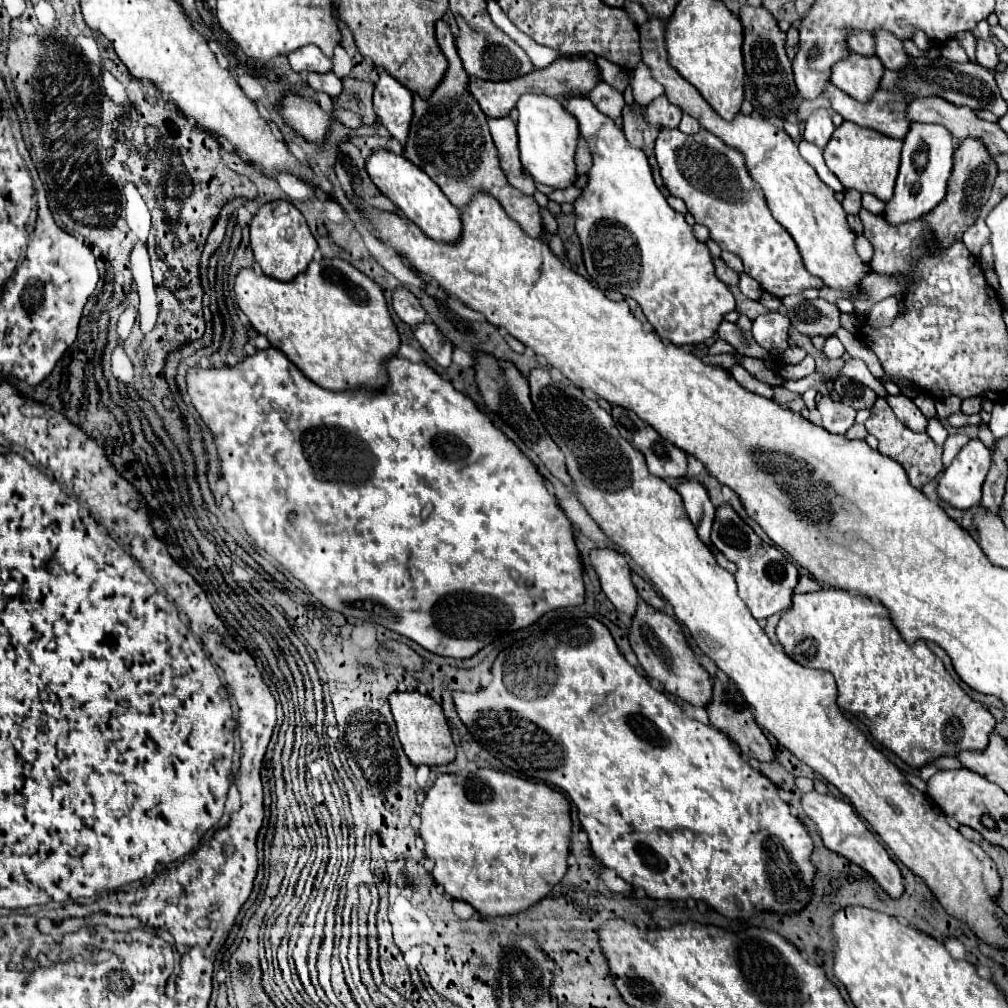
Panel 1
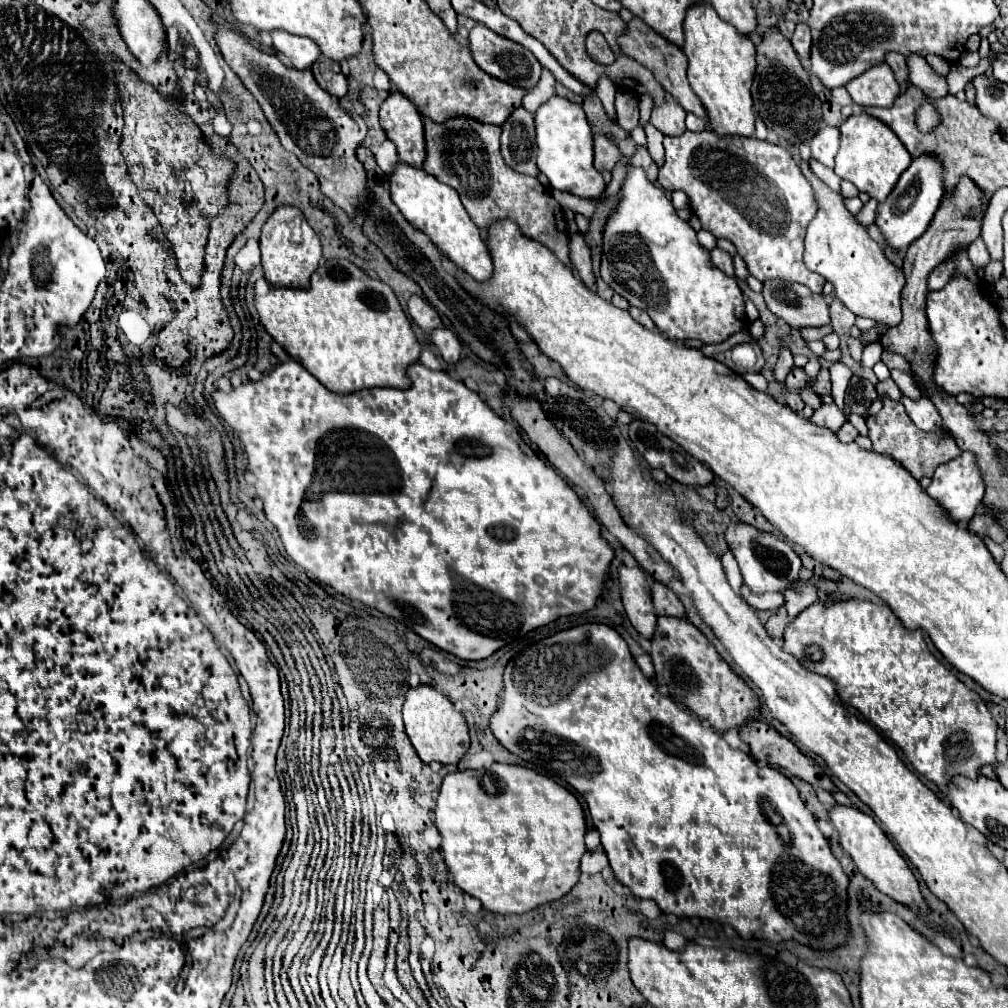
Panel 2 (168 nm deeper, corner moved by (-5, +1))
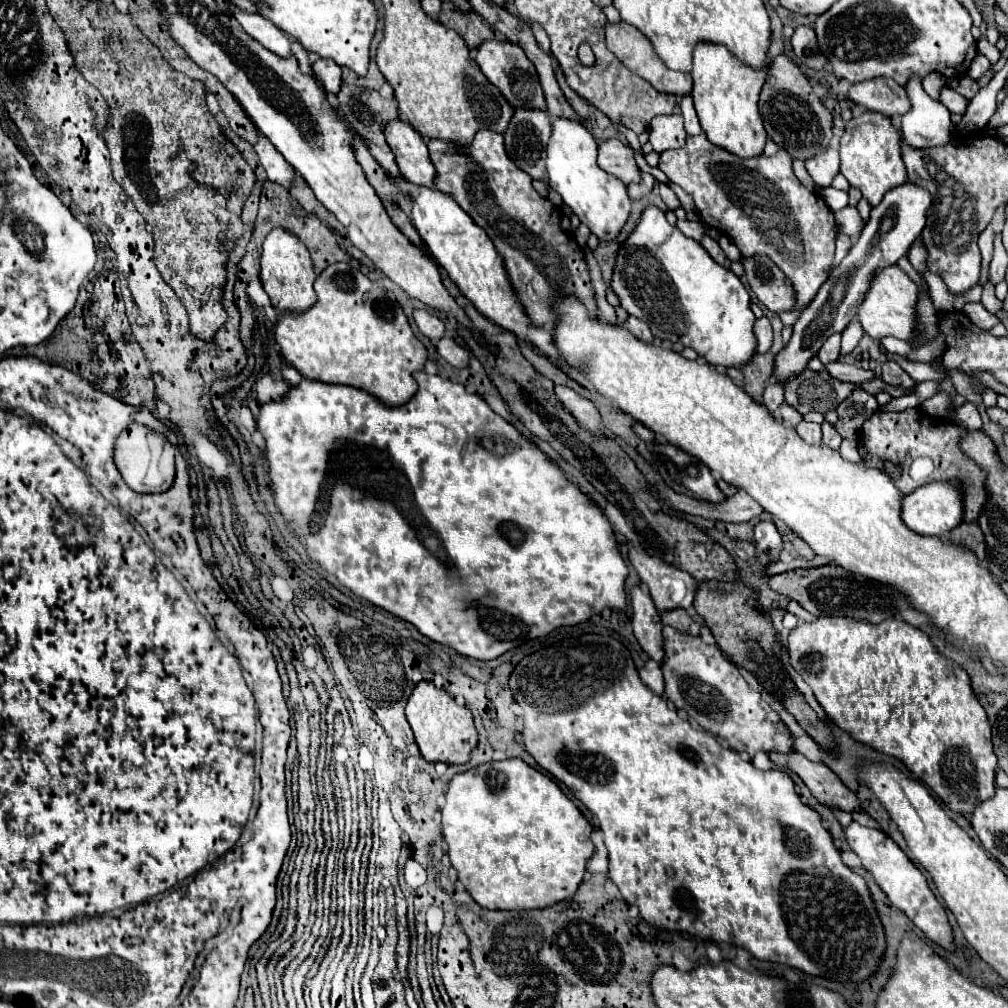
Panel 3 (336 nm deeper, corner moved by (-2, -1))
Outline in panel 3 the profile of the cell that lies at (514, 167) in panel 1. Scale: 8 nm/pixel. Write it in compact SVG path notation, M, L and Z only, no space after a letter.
M518 108L504 132L510 160L532 178L546 180L544 150L550 138L550 118L544 110Z

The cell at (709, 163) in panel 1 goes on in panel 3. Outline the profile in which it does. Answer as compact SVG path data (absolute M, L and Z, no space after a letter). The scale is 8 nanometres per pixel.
M700 134L688 136L682 148L660 152L658 168L670 182L692 196L706 226L726 234L744 256L764 252L794 282L794 290L800 294L800 308L812 300L808 292L822 288L826 270L832 266L838 228L830 208L826 214L822 196L810 192L794 176L792 158L786 150L780 148L774 156L738 158L710 144L706 134Z

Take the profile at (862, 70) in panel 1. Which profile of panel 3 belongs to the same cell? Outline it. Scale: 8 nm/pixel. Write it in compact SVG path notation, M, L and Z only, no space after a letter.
M874 78L852 84L848 90L848 100L884 116L902 116L908 112L908 98L904 88L892 78Z

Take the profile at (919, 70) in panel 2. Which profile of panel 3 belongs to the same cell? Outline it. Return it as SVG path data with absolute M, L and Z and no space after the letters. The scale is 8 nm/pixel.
M942 86L940 90L940 102L950 110L950 112L958 112L958 114L964 114L966 112L966 106L968 102L954 90L950 90L948 86Z

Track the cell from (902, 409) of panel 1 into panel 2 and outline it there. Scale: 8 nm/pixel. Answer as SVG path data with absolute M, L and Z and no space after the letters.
M891 378L877 382L877 394L879 394L879 398L887 396L887 398L891 398L895 402L901 402L901 390L897 388L897 384Z

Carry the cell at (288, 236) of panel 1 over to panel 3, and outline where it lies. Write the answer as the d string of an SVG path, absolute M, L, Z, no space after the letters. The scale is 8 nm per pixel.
M274 228L272 234L268 234L262 244L260 280L272 300L272 306L278 310L300 312L300 310L308 310L308 306L316 302L316 292L312 288L316 274L314 274L310 252L306 244L300 238L296 238L296 234L284 228Z

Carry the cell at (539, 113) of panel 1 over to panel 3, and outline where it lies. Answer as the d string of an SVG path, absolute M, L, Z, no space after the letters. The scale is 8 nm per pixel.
M554 118L552 136L546 146L546 170L550 188L562 196L564 204L572 208L580 222L584 222L598 240L612 240L628 220L630 198L624 182L612 174L604 174L604 170L596 166L596 148L598 144L594 136L582 122Z

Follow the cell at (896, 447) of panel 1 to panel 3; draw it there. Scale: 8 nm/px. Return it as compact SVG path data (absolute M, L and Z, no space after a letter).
M908 408L902 412L876 412L862 426L862 444L868 450L866 466L882 468L882 464L880 464L882 458L900 464L902 466L902 480L898 482L898 486L904 494L908 494L910 490L914 490L918 486L918 482L910 478L910 464L916 458L930 458L934 462L934 470L930 474L930 480L946 478L946 476L962 480L962 486L966 486L964 522L974 522L980 516L980 510L984 508L984 502L986 502L984 472L972 460L968 460L968 456L964 456L960 452L960 446L958 446L960 436L962 436L962 430L946 420L930 422L930 424L926 420L922 422L922 414L918 412L918 408Z

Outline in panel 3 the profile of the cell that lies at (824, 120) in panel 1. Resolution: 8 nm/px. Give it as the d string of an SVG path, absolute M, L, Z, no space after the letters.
M828 146L822 154L818 154L816 158L806 160L806 170L812 176L812 180L820 186L826 188L830 186L832 178L838 174L838 166L840 166L840 158L838 158L838 150Z

